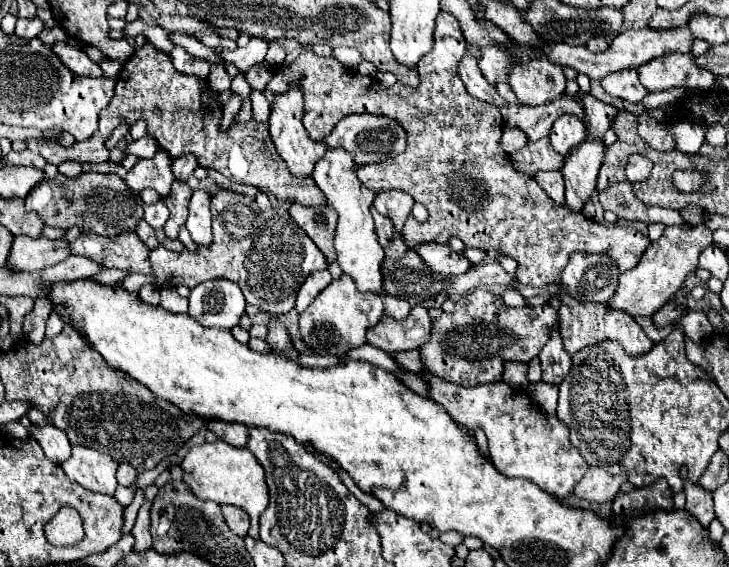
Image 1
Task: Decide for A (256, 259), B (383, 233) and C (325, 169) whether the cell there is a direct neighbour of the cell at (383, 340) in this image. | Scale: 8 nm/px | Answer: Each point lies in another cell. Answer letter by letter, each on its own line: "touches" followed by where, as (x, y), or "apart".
A: apart
B: apart
C: touches (401, 318)

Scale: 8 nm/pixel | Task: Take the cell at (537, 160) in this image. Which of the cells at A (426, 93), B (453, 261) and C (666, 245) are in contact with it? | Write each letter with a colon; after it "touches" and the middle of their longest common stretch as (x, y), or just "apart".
A: touches (517, 170)
B: apart
C: apart

